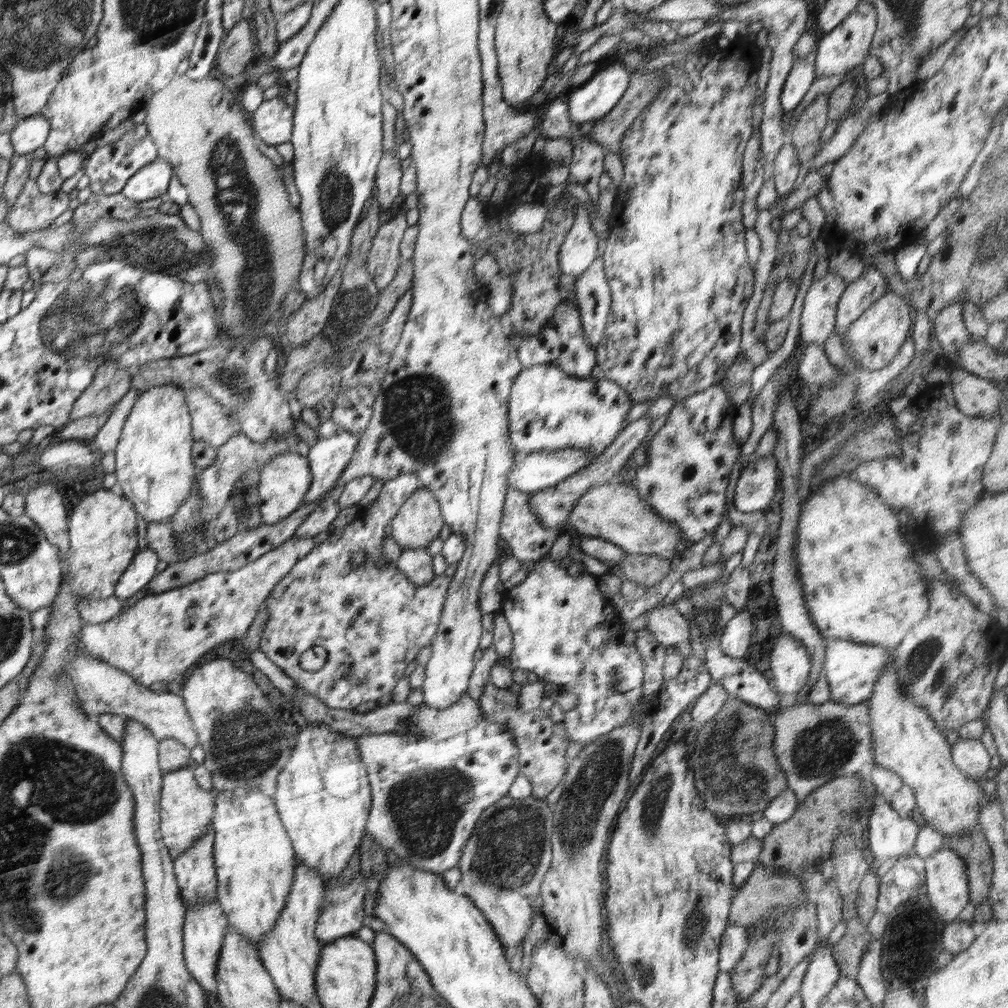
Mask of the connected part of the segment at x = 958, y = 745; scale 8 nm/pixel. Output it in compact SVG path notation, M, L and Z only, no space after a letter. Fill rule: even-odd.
M958 739L951 747L953 763L970 779L979 780L990 768L991 757L980 739Z

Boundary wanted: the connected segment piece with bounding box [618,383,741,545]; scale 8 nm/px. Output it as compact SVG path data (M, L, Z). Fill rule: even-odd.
M722 383L690 395L672 408L665 424L648 444L648 462L644 466L622 467L618 472L620 483L636 488L640 500L650 506L656 517L675 527L681 533L681 540L689 542L690 545L715 533L724 516L728 479L741 453L740 442L736 442L732 429L734 415L734 408Z

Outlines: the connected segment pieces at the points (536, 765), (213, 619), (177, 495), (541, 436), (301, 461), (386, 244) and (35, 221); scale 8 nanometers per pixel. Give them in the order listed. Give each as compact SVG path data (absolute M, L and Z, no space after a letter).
M490 682L484 686L484 692L478 700L486 720L512 732L512 738L519 750L520 773L530 779L532 795L545 799L546 795L564 778L570 763L570 760L565 756L569 740L566 737L564 723L554 722L550 719L548 711L543 711L540 708L520 711L518 694L514 695L507 689L499 689Z
M291 537L282 545L238 570L216 571L187 586L146 595L132 607L122 609L108 622L84 625L83 630L80 630L80 641L86 649L85 656L127 672L142 686L150 686L158 681L171 682L180 674L185 674L191 666L198 664L200 658L209 650L214 650L226 640L242 639L257 613L262 610L262 604L271 596L280 580L292 570L300 558L305 558L316 546L314 538Z
M172 383L152 385L150 388L140 389L140 397L136 397L136 404L132 405L132 412L124 421L123 432L120 433L119 444L115 449L115 471L117 490L135 502L136 511L147 522L168 522L176 513L178 507L190 495L196 472L200 472L192 462L193 428L184 388Z
M554 365L522 368L508 399L510 446L517 455L582 448L592 464L627 426L628 412L634 405L624 387L606 377L572 377Z
M294 450L283 452L270 458L260 468L260 471L257 492L261 522L264 525L278 523L298 509L300 502L304 500L304 494L308 492L308 488L312 484L312 471L310 471L308 457L302 456Z
M401 207L397 216L379 226L370 251L366 253L366 270L375 280L378 294L394 280L394 275L402 263L399 246L408 226L405 209Z
M46 158L33 161L28 181L14 201L14 205L7 210L5 221L18 234L50 226L68 208L69 194L60 190L51 194L39 192L37 177L45 162Z

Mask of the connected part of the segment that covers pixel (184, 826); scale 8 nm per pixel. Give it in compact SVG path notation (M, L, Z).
M182 767L177 771L163 774L160 800L160 832L162 842L168 847L170 858L176 860L178 855L188 851L192 843L212 827L214 820L215 792L198 786L191 767Z

